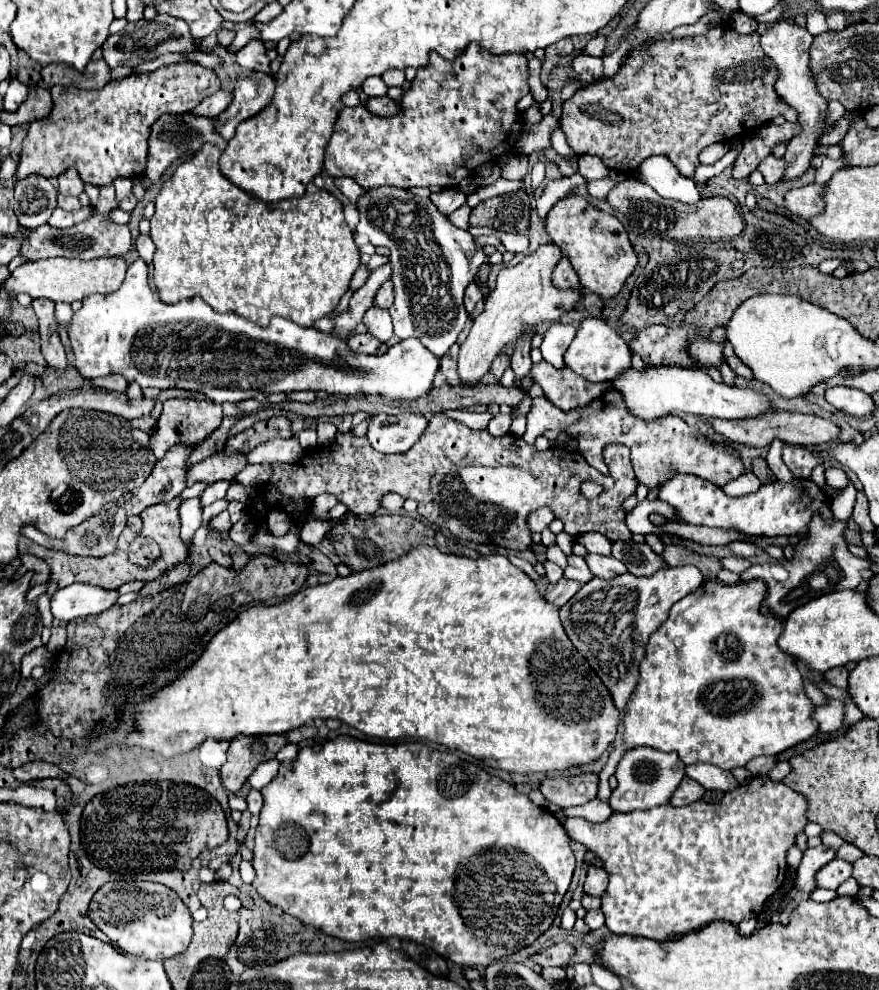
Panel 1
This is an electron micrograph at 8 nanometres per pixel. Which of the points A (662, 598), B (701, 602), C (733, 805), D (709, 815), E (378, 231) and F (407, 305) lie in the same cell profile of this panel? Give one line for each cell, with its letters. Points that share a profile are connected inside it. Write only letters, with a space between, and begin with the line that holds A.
A
B
C D
E F

